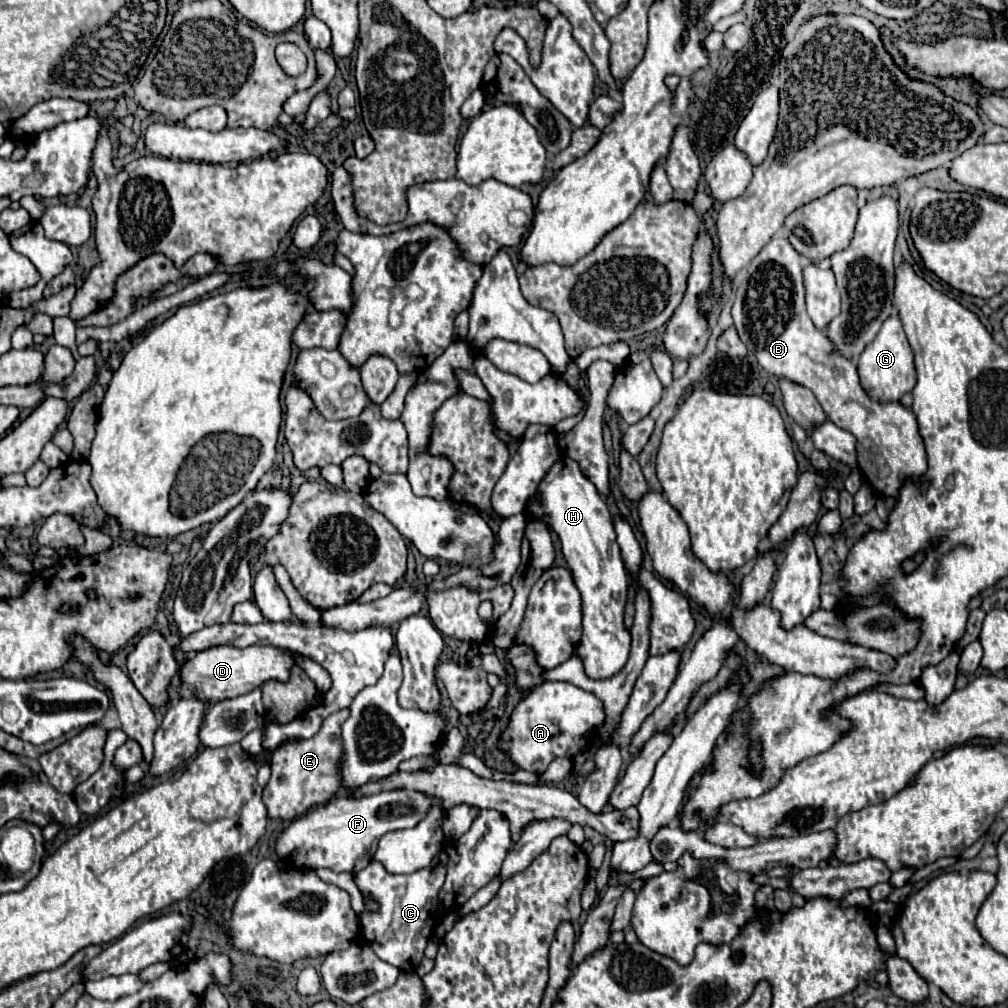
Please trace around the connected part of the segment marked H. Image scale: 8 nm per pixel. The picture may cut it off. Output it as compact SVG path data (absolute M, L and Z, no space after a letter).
M563 456L551 466L551 470L539 482L537 494L539 496L529 498L527 514L543 520L551 530L557 532L563 544L563 556L573 570L577 588L581 590L585 618L583 638L575 654L583 660L585 674L591 680L611 678L625 666L631 648L631 634L623 624L629 576L615 540L611 512L597 488L569 456Z

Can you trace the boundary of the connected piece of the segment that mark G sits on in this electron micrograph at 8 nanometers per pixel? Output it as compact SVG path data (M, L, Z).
M895 312L885 320L885 326L881 326L877 338L863 350L863 354L857 362L857 372L861 378L863 390L875 402L899 402L903 394L913 390L913 386L915 386L913 350L907 342L901 320Z

